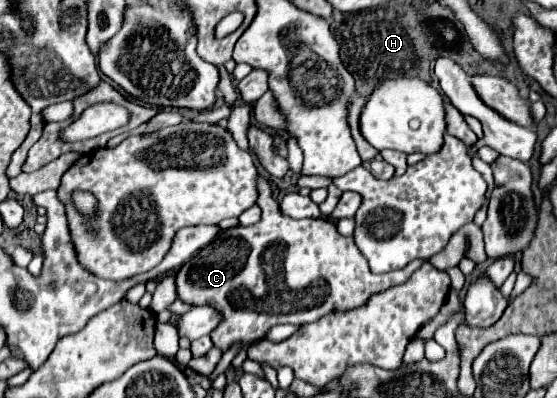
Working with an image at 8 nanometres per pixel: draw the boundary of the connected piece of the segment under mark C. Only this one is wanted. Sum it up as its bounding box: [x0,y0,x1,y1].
[176,174,422,352]

